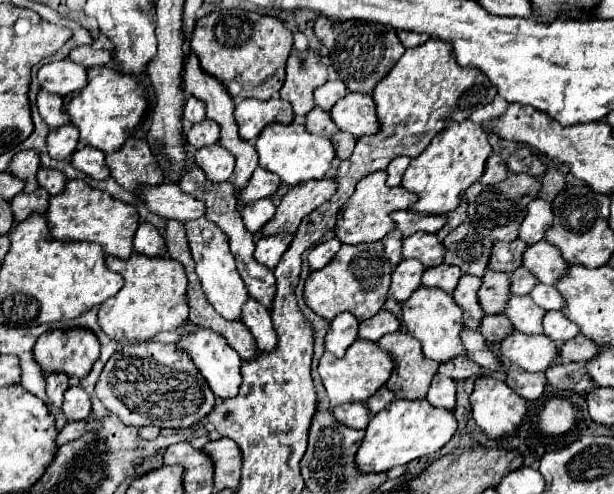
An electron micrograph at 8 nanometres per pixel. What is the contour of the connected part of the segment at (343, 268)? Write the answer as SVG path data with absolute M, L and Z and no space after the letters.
M333 237L325 243L315 245L309 251L307 261L313 271L305 281L305 303L317 315L331 321L335 315L349 311L357 319L369 319L381 311L389 293L389 275L393 273L393 267L385 259L381 241L361 245L341 245L341 241Z

